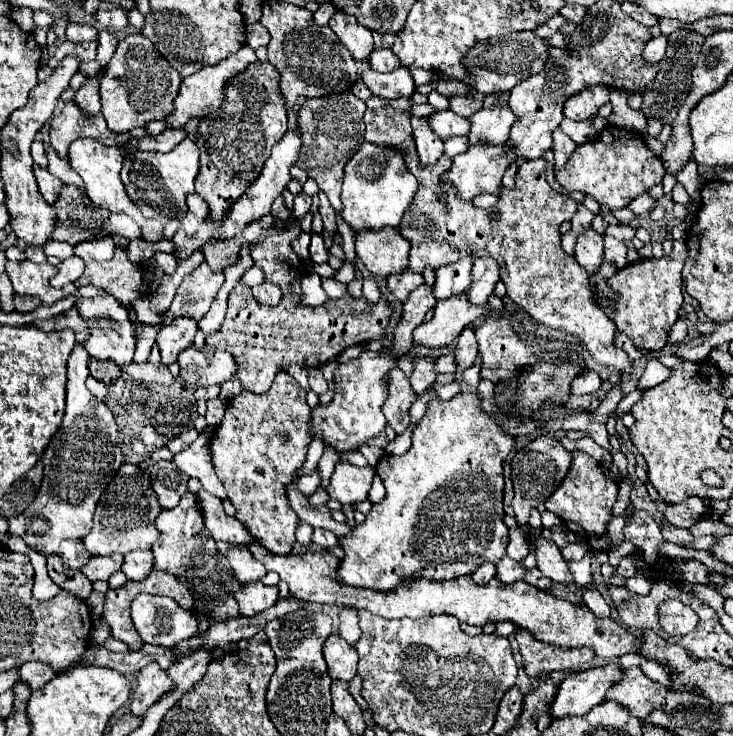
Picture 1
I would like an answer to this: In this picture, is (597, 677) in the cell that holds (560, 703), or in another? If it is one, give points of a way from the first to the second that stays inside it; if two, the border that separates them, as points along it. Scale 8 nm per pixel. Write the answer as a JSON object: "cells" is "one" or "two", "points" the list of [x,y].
{"cells":"one","points":[[579,693]]}

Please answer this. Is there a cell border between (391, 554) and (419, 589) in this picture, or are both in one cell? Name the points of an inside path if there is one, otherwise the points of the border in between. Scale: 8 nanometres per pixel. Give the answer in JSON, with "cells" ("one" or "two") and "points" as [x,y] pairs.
{"cells":"two","points":[[368,589],[382,593],[392,592],[403,582],[416,579],[417,576],[432,581],[447,581],[457,578]]}

